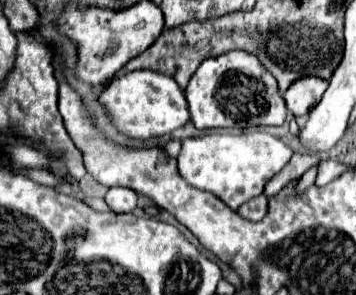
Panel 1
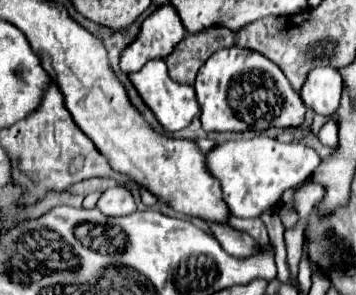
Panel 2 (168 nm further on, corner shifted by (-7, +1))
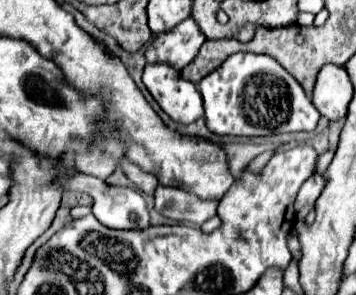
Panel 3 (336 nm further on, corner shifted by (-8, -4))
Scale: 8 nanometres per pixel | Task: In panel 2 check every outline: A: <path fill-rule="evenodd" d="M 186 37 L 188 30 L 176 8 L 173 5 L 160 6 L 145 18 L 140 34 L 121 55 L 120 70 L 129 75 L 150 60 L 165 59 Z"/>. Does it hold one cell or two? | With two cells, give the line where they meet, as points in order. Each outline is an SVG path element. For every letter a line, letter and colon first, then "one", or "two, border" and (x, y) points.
A: one

